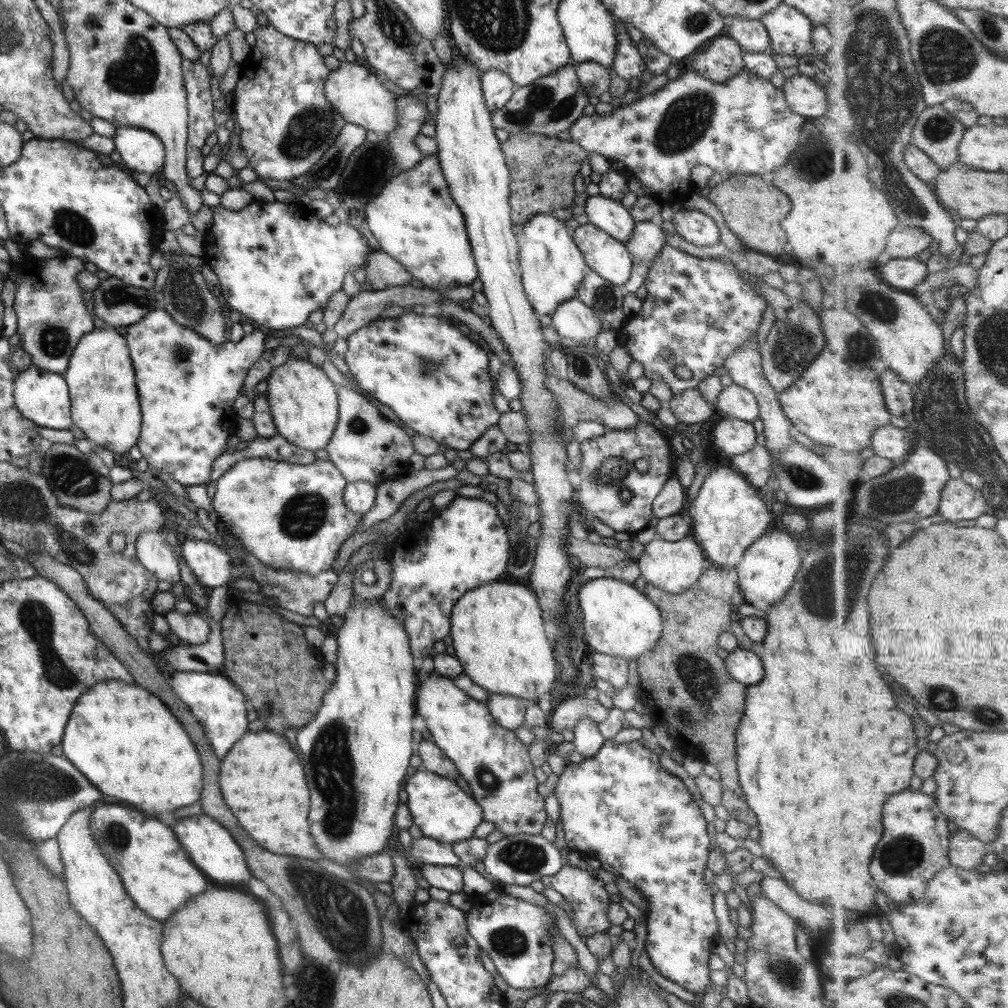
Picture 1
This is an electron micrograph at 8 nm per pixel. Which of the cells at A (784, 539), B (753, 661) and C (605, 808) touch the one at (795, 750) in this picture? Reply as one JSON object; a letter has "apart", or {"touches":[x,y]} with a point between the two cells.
{"A":{"touches":[790,585]},"B":{"touches":[762,675]},"C":"apart"}

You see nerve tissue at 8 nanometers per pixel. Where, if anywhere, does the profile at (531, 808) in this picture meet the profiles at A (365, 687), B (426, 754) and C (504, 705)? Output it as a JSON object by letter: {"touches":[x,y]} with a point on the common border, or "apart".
{"A":{"touches":[414,701]},"B":{"touches":[446,757]},"C":{"touches":[495,719]}}

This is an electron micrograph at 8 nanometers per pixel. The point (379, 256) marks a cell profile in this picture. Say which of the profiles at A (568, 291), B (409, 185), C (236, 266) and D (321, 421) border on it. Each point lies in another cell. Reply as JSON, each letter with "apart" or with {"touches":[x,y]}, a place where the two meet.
{"A":"apart","B":{"touches":[397,261]},"C":{"touches":[367,259]},"D":"apart"}

